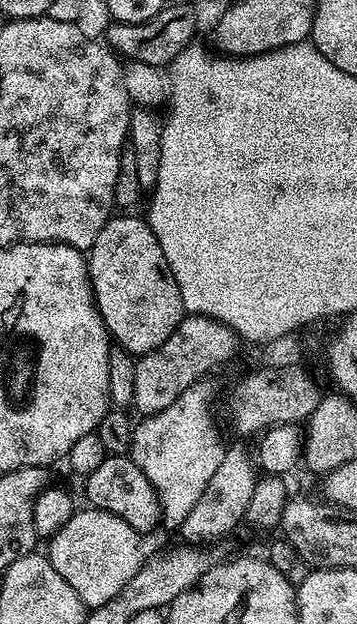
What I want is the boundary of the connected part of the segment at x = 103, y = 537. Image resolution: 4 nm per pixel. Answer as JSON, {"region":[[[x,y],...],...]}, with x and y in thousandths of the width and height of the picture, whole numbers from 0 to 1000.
{"region":[[[263,814],[224,816],[137,865],[137,878],[129,877],[126,886],[143,896],[148,910],[171,917],[171,929],[216,949],[216,955],[232,963],[232,970],[246,974],[263,974],[283,968],[305,968],[317,955],[384,923],[389,909],[406,899],[406,886],[389,877],[395,859],[339,827],[317,827],[291,817]]]}

